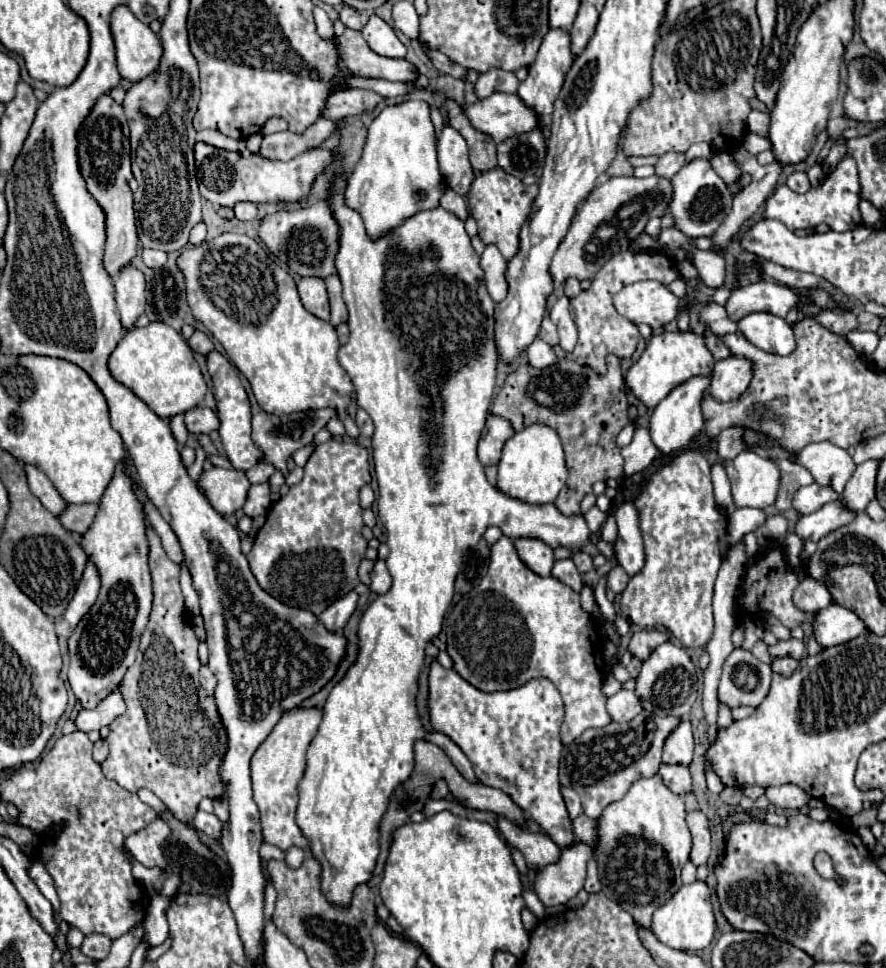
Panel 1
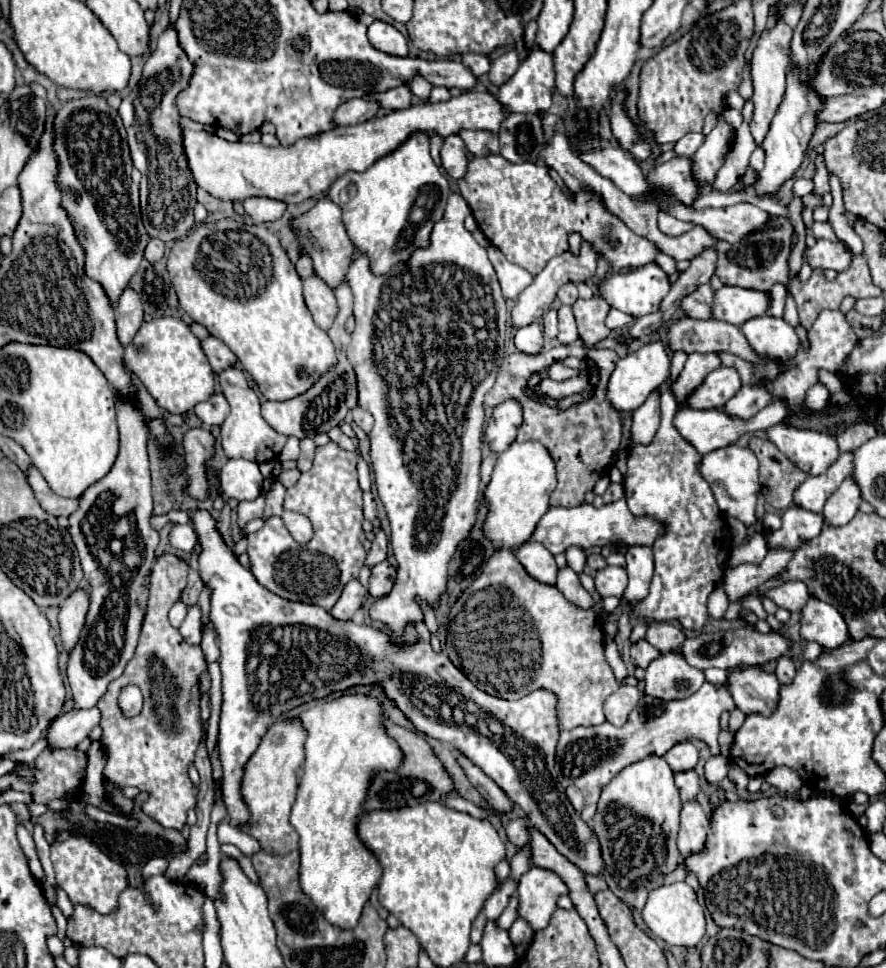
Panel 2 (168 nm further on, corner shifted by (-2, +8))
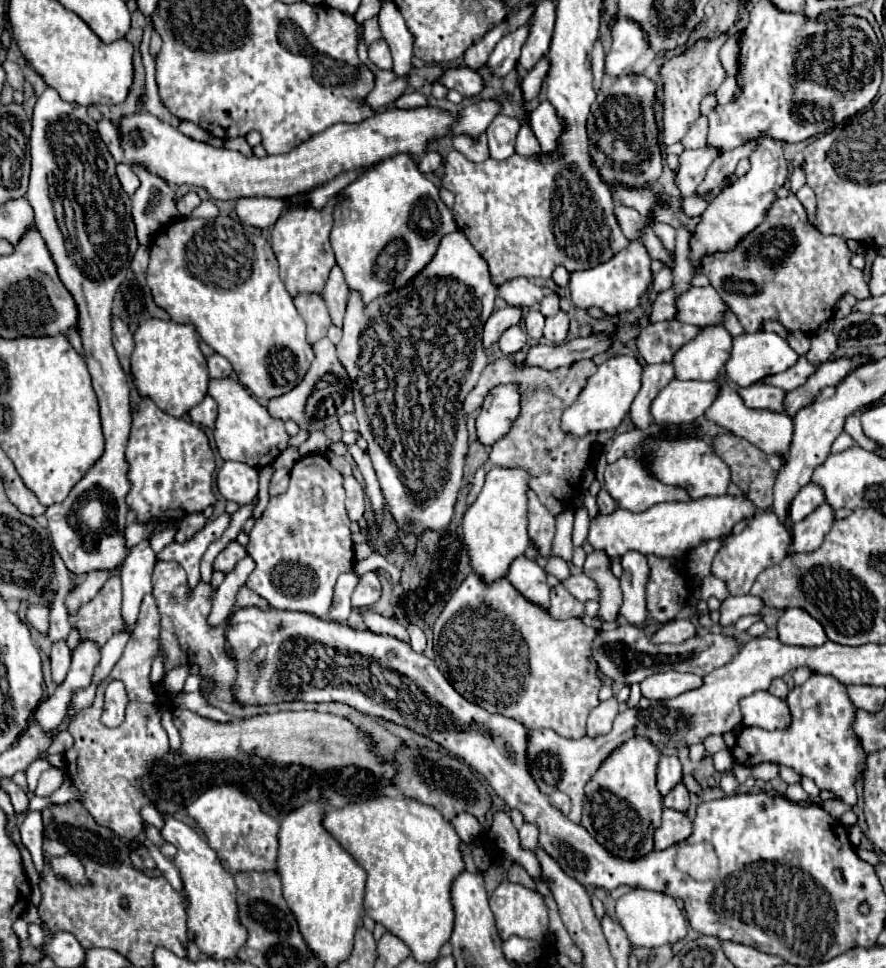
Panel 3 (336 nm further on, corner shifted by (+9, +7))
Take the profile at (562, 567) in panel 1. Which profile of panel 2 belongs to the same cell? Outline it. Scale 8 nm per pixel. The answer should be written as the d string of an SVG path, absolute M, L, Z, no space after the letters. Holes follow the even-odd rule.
M570 566L558 570L556 588L564 594L564 598L566 598L568 602L572 602L572 604L578 606L578 608L588 610L588 608L594 608L594 606L596 606L594 598L582 588L582 584L580 584L580 580L578 580L578 574L576 574Z

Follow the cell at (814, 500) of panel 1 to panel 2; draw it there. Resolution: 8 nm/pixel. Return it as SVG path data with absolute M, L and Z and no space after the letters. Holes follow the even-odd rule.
M840 454L840 458L826 470L826 474L806 478L800 488L794 492L794 504L810 510L810 512L822 512L828 496L842 484L846 476L852 472L852 454Z

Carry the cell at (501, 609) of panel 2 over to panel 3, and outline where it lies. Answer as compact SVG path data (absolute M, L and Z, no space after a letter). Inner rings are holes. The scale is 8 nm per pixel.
M471 573L447 601L433 625L433 635L435 665L465 699L491 713L519 719L529 729L553 729L571 739L587 733L587 715L599 705L597 695L603 681L591 655L595 629L587 627L581 619L557 621L547 609L525 599L507 577L487 583L481 575Z

